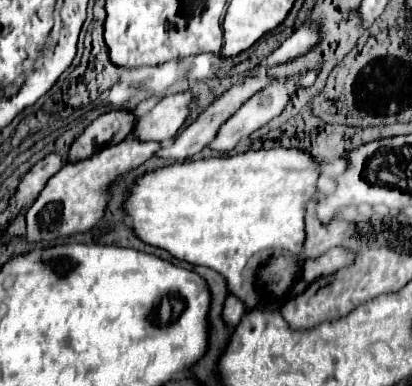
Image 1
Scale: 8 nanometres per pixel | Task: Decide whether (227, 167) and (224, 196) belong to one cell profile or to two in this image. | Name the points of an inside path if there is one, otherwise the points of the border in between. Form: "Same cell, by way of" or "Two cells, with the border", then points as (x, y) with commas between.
Same cell, by way of (224, 182)

